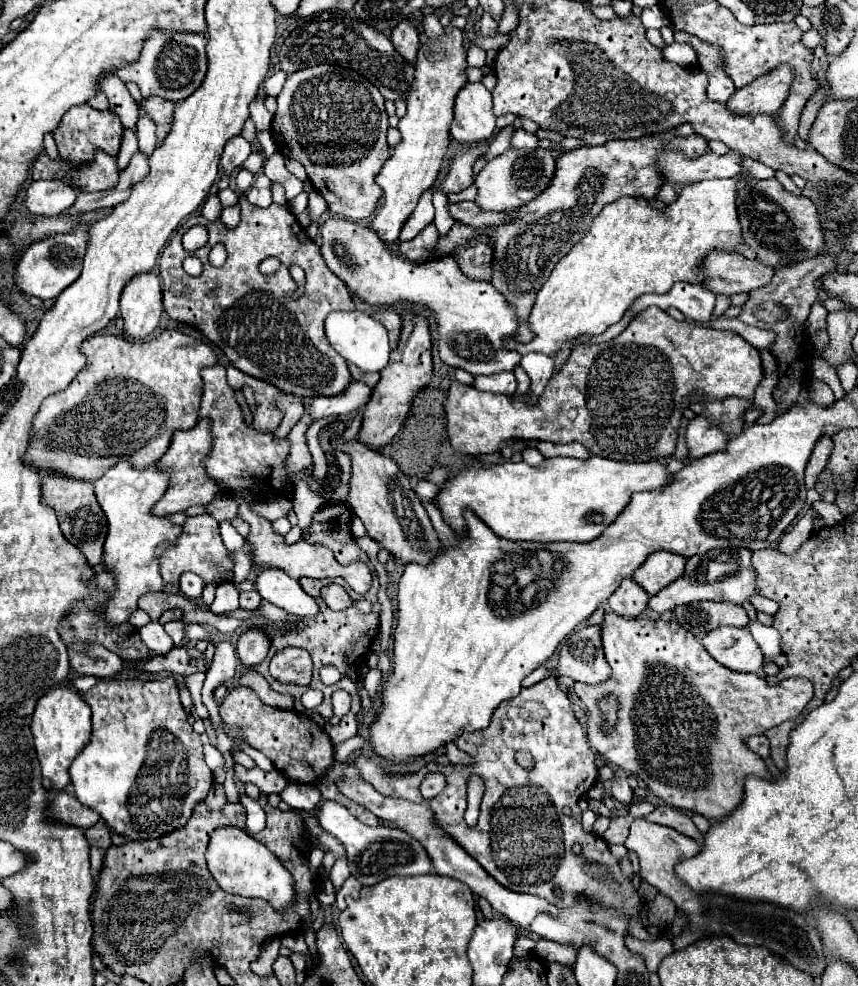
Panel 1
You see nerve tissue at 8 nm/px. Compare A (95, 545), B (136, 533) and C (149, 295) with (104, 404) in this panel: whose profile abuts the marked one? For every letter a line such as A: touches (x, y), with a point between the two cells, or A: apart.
A: touches (66, 476)
B: touches (120, 462)
C: touches (132, 339)

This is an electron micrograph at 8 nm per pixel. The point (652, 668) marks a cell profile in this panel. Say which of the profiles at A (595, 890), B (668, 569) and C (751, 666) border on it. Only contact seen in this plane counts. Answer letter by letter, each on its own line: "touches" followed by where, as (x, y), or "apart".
A: touches (588, 740)
B: apart
C: touches (723, 664)

